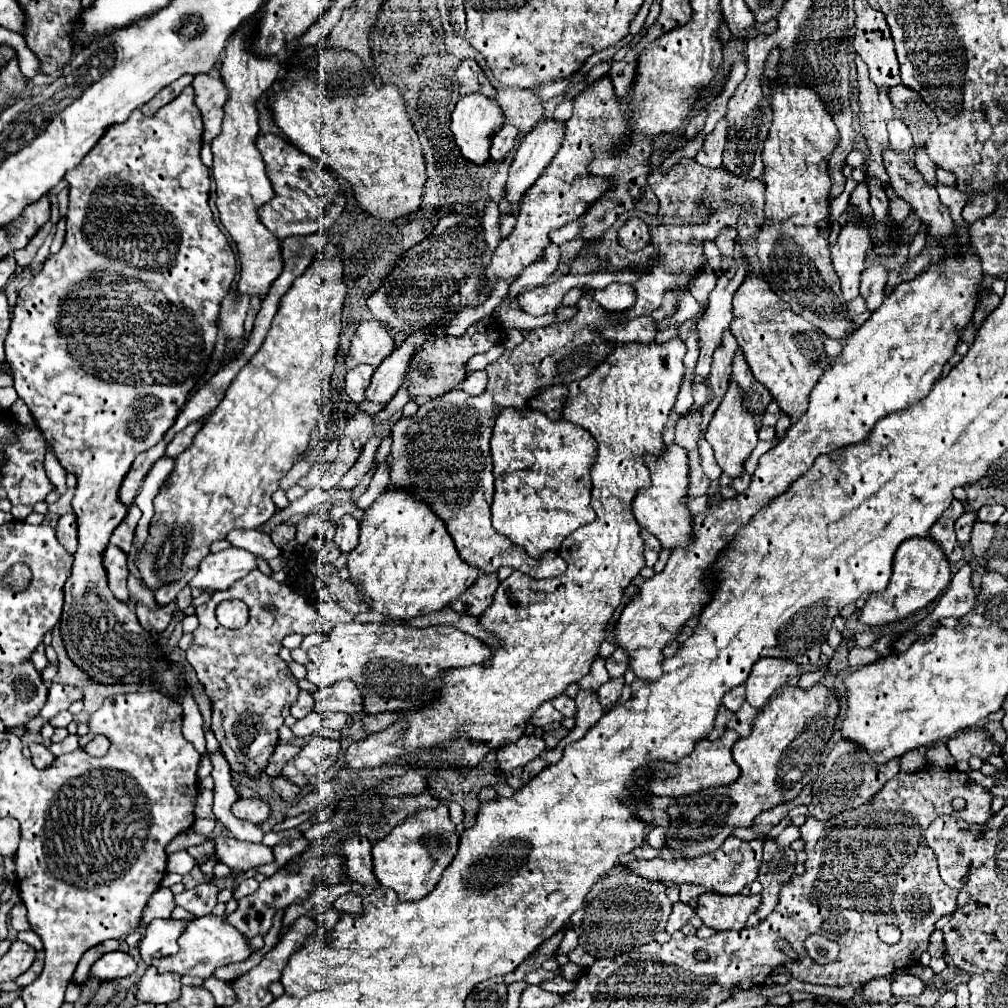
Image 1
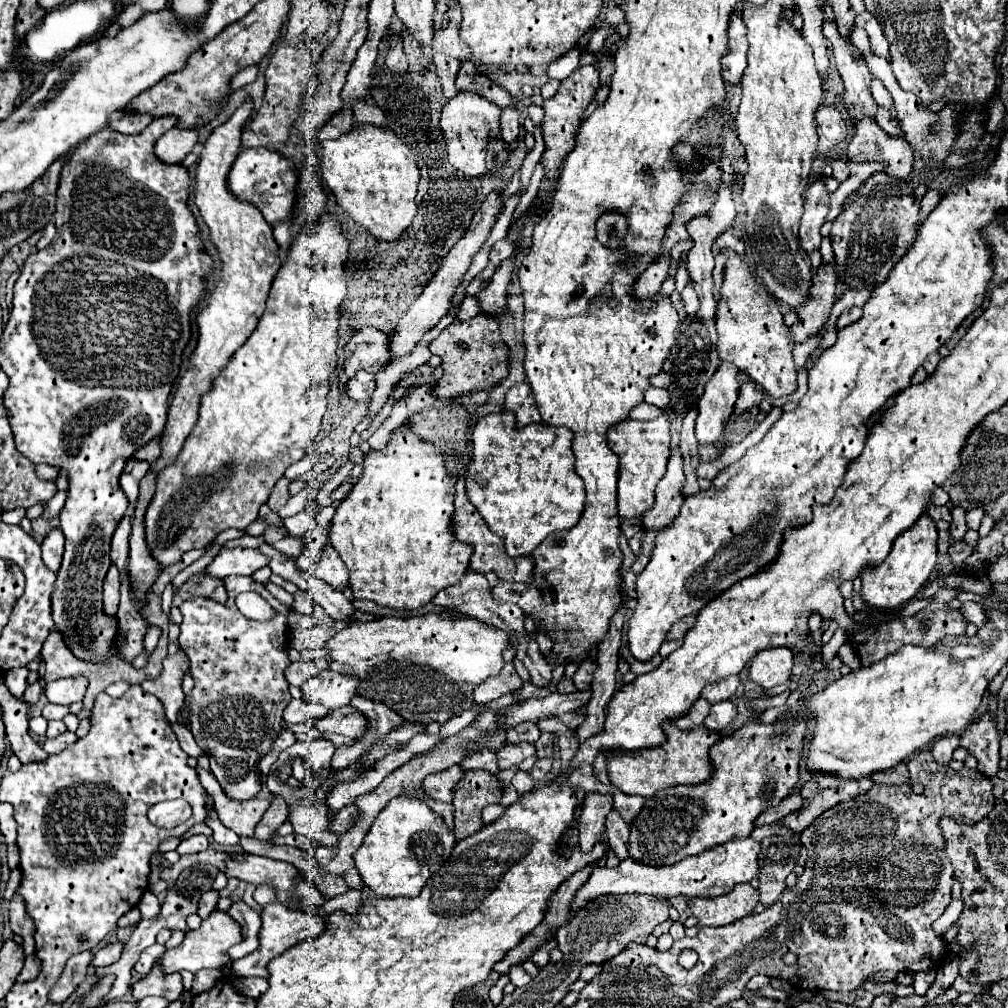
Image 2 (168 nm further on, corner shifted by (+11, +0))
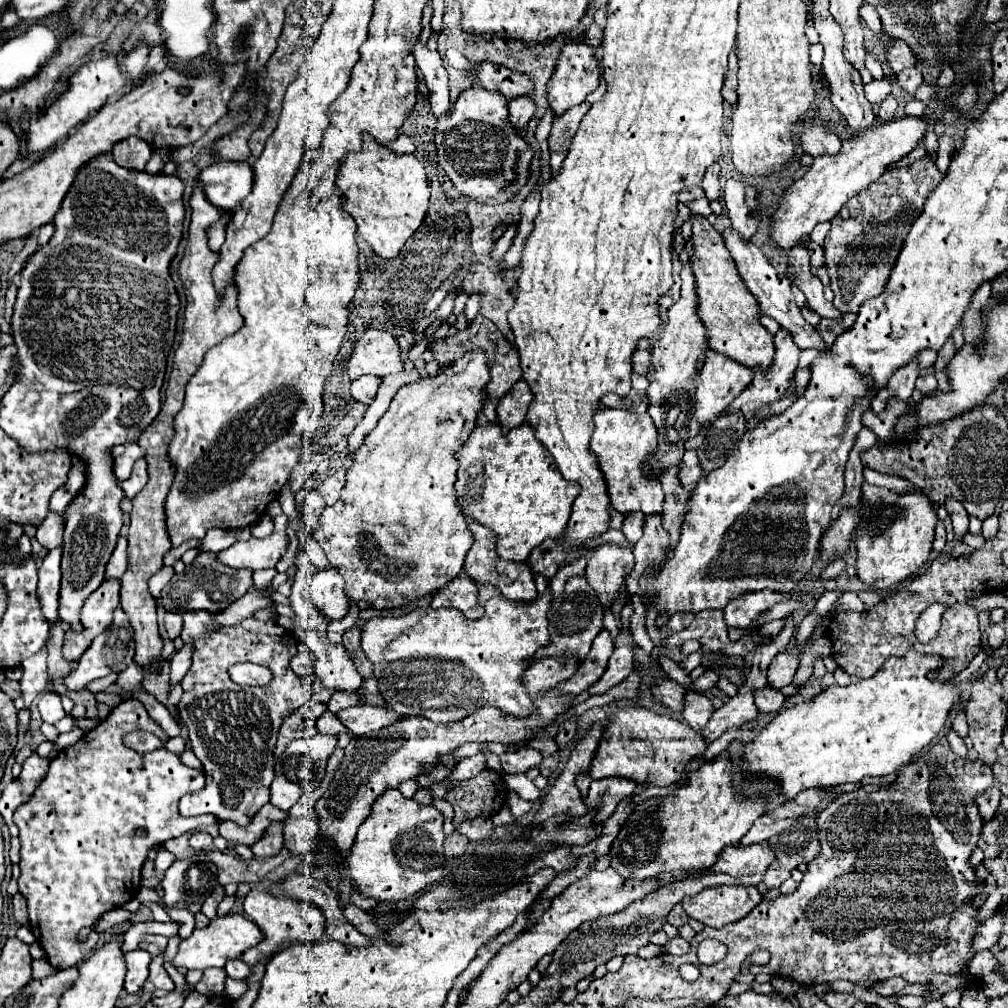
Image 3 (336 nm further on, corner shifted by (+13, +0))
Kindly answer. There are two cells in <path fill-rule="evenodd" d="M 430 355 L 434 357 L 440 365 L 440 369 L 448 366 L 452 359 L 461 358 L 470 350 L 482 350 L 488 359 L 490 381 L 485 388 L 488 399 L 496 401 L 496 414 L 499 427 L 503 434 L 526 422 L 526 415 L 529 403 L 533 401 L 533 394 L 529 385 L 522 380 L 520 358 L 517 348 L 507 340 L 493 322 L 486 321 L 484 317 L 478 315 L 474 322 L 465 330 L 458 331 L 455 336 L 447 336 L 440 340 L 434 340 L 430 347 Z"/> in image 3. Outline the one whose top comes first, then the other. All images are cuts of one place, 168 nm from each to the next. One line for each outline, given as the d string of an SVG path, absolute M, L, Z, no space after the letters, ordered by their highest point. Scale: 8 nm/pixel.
M478 315L474 322L470 324L465 330L458 331L455 336L447 336L440 340L434 340L430 347L430 355L434 357L440 365L440 369L448 366L452 359L461 358L466 352L470 350L482 350L488 359L490 381L485 388L488 399L494 399L495 401L507 394L511 386L518 380L522 379L520 358L517 353L517 348L514 343L512 344L507 340L497 326L493 325L493 322L486 321L484 317Z
M518 380L511 386L507 394L496 400L496 414L499 427L503 434L526 422L529 403L533 394L524 380Z

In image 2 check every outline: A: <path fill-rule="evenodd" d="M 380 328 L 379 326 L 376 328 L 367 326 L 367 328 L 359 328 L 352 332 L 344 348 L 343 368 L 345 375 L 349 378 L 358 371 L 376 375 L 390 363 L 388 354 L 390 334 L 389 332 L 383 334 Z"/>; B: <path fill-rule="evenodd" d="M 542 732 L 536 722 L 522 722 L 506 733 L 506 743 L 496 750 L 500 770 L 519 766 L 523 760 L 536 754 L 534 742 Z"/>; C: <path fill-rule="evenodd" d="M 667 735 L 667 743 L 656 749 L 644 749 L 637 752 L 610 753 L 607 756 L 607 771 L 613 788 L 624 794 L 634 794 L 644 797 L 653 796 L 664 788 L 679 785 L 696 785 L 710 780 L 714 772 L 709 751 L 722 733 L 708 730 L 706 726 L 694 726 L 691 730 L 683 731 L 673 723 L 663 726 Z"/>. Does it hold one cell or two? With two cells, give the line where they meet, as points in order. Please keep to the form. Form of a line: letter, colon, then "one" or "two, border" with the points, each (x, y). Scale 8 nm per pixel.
A: one
B: two, border (506, 741), (529, 741), (533, 743)
C: one

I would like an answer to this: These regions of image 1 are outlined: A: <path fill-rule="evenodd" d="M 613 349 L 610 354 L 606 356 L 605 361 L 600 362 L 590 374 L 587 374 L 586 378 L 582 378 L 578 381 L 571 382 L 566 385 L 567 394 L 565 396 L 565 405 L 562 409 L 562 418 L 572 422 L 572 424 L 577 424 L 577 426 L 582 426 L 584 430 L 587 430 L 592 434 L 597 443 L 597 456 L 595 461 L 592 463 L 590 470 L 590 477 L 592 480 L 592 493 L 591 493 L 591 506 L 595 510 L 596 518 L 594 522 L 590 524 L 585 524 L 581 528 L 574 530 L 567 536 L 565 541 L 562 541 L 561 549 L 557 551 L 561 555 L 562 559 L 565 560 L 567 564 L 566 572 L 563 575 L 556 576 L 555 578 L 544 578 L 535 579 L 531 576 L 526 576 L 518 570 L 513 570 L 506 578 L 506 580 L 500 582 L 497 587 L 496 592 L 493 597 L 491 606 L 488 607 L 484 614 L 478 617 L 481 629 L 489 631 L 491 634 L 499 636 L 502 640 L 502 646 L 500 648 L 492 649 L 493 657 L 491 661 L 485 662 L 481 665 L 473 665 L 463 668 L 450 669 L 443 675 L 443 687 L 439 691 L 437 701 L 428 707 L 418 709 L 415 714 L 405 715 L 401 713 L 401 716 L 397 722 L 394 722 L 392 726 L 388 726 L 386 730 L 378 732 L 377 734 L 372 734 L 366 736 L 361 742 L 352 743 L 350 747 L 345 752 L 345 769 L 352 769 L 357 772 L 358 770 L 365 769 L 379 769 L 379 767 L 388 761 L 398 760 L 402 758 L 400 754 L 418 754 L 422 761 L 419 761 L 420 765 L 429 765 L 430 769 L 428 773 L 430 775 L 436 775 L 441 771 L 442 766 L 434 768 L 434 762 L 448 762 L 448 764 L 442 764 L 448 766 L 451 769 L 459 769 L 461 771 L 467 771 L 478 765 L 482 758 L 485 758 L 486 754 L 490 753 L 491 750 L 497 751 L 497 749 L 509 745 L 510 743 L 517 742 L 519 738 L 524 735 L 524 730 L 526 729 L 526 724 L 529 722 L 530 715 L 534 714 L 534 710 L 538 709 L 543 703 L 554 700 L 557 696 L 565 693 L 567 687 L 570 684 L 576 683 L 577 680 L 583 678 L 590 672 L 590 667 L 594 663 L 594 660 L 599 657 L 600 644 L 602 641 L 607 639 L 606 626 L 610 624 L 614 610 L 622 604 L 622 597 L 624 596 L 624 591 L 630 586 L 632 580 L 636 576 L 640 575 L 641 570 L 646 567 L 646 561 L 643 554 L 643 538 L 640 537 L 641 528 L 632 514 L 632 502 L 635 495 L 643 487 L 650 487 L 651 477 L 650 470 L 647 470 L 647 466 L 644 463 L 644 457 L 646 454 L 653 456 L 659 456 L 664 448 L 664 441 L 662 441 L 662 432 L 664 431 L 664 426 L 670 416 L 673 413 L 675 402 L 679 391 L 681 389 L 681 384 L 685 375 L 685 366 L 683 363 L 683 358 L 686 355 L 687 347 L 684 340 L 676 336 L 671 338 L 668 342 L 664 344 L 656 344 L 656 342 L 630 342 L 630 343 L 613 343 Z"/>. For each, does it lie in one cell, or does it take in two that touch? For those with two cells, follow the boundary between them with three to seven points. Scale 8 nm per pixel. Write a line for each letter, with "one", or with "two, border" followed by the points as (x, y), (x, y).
A: one

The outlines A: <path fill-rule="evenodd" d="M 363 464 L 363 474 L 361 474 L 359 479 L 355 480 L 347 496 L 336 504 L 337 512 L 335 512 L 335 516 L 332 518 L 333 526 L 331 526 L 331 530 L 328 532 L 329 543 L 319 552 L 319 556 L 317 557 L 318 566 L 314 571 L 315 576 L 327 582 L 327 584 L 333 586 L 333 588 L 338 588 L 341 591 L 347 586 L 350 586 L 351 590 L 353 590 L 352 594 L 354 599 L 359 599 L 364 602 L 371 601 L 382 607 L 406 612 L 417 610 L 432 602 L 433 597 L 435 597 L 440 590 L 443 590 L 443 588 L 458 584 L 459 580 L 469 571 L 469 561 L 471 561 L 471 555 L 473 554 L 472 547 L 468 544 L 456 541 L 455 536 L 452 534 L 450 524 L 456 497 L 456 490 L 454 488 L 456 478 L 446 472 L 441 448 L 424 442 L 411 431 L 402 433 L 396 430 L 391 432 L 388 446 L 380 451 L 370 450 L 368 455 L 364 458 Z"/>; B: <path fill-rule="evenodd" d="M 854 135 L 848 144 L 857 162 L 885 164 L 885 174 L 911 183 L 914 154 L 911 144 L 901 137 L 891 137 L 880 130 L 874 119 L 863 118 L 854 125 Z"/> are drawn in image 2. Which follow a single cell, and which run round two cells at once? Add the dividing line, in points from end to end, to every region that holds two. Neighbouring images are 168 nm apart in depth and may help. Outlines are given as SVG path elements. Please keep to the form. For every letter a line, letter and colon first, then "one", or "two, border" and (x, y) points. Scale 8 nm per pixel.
A: two, border (329, 541), (348, 569), (348, 585)
B: one

